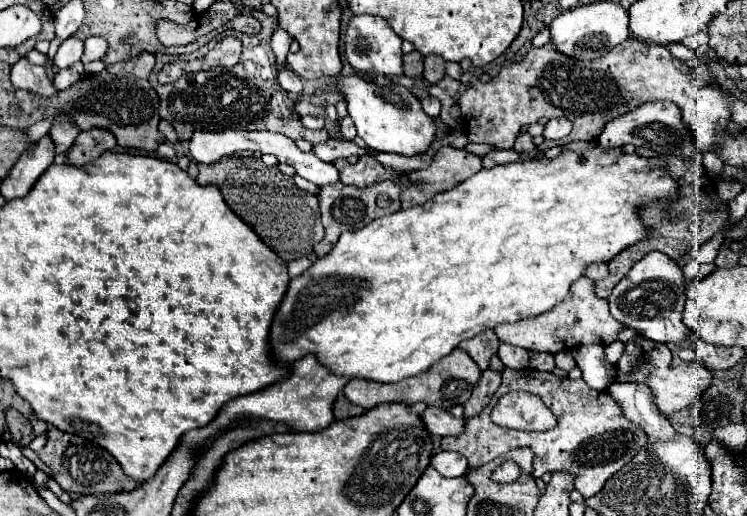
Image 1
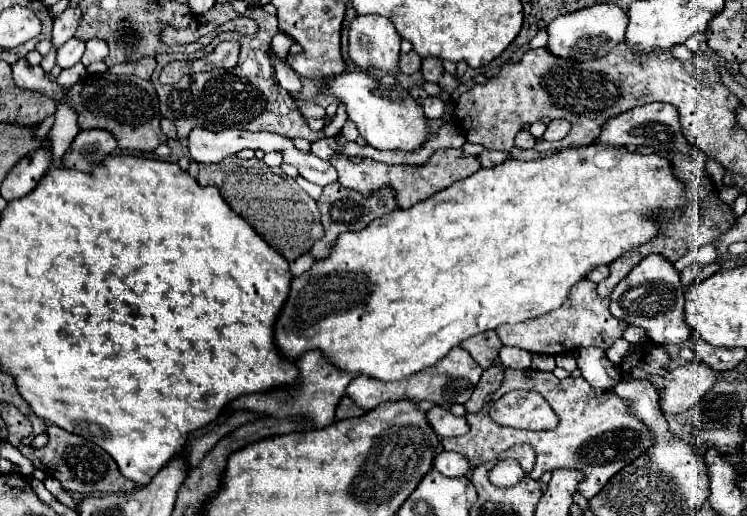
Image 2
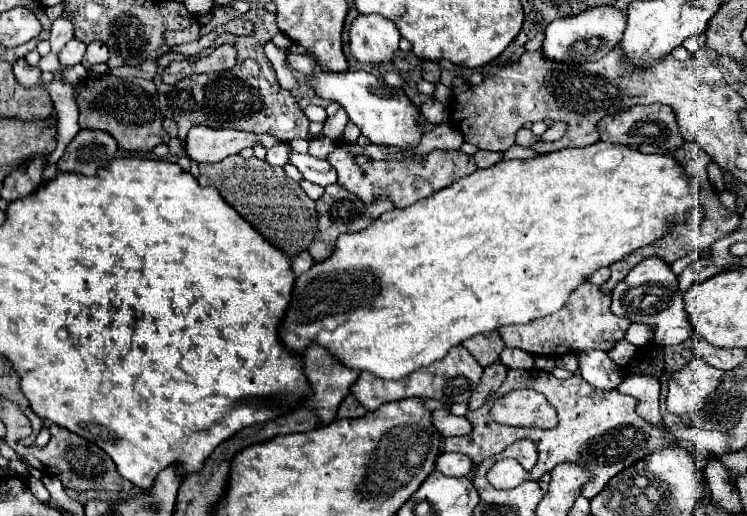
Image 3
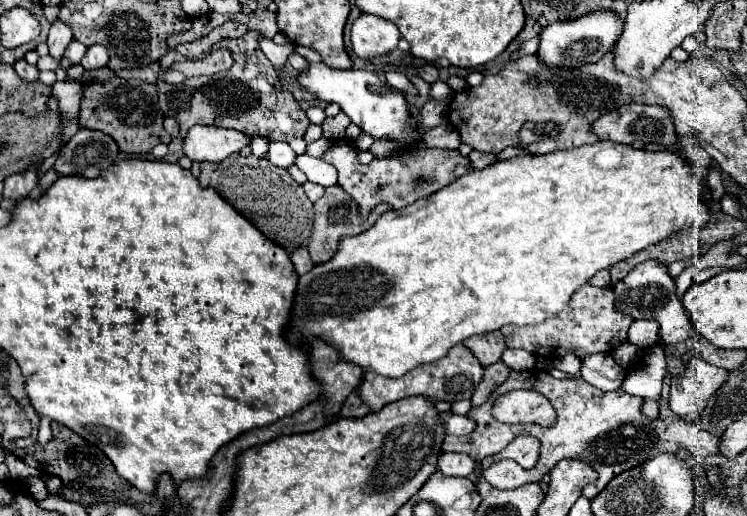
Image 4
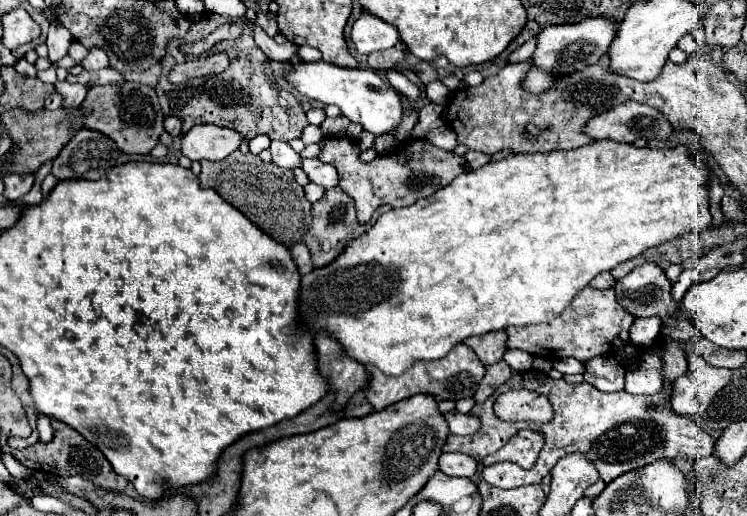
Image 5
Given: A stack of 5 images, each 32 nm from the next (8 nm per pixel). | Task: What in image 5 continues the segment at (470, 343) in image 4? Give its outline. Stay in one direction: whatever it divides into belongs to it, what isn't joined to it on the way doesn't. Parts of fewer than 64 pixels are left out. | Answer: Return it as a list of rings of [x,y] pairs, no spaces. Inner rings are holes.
[[[488,332],[484,336],[472,336],[472,338],[468,338],[466,344],[470,348],[474,348],[474,352],[482,360],[482,364],[488,366],[488,364],[496,364],[496,362],[502,360],[504,352],[508,350],[506,340],[508,340],[506,332]]]

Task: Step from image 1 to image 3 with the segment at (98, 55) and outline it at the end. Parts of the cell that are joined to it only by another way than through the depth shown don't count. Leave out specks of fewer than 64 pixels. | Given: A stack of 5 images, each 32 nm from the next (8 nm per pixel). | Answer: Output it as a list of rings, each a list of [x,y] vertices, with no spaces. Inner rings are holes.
[[[92,42],[92,44],[88,44],[88,50],[82,58],[82,64],[86,70],[90,70],[94,64],[106,64],[106,60],[108,60],[108,48],[104,48],[104,44]]]

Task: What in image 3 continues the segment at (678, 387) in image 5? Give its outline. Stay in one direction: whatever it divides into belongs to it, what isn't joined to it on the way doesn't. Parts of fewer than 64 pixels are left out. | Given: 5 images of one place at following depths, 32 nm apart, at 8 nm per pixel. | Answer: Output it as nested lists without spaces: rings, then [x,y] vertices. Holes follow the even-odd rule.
[[[694,356],[686,368],[674,372],[668,380],[668,412],[680,416],[700,410],[708,394],[722,382],[724,374],[724,370],[718,370]]]

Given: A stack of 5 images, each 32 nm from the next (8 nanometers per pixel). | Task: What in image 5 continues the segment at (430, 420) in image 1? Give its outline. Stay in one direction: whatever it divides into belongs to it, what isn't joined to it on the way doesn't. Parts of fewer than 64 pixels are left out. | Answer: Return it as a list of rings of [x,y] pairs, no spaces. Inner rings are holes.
[[[452,410],[452,412],[448,412],[446,414],[446,422],[448,422],[448,426],[450,426],[450,432],[452,434],[474,434],[474,432],[478,432],[478,428],[480,428],[480,418],[478,416],[474,416],[474,414],[460,414],[460,412],[456,412],[456,410]]]

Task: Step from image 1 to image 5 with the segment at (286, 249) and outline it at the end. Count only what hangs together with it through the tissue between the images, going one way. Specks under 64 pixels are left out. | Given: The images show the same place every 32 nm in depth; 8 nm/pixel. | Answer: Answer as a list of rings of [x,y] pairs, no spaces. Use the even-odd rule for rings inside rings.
[[[240,150],[232,152],[220,162],[202,160],[200,186],[216,190],[226,202],[238,208],[248,220],[252,220],[260,230],[264,230],[274,240],[282,242],[286,248],[292,242],[302,242],[308,224],[312,222],[310,208],[312,204],[304,196],[304,188],[296,182],[292,170],[278,168],[272,162],[260,160],[256,154],[242,154]]]

